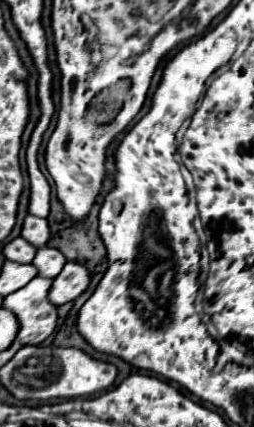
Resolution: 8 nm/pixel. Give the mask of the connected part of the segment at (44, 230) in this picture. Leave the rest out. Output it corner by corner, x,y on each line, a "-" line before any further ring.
27,216
25,222
23,222
21,236
37,248
45,246
49,242
49,224
47,224
47,220
37,218
37,216

